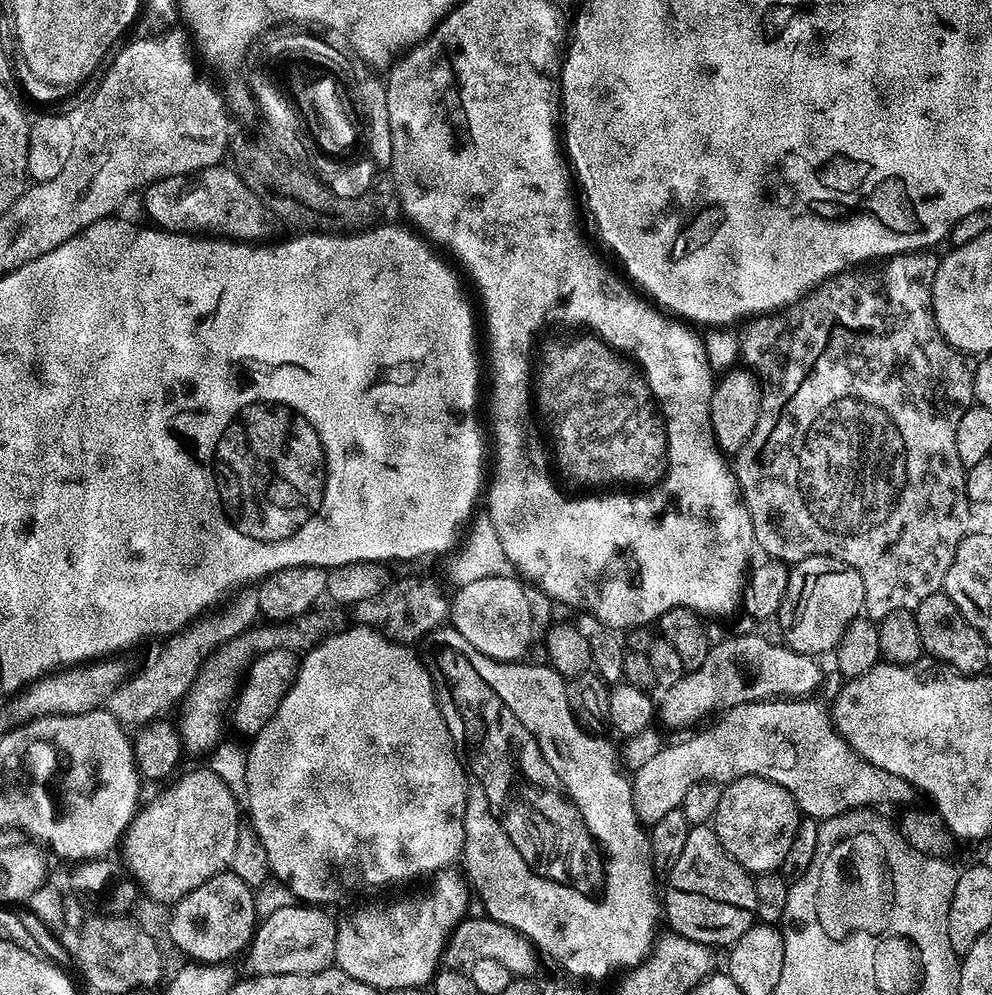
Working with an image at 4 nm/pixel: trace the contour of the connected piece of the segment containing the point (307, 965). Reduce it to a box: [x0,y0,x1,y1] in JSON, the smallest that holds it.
[246,902,338,976]

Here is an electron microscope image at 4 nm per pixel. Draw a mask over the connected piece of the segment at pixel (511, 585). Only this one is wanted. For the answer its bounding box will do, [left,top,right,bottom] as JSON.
[450,575,534,662]

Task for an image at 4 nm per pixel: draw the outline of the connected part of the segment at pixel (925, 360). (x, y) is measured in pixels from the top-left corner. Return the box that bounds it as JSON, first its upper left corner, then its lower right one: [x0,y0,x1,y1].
[734,250,974,622]

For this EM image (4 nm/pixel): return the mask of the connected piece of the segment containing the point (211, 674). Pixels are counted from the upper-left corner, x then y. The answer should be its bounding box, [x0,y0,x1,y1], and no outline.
[178,605,348,753]

